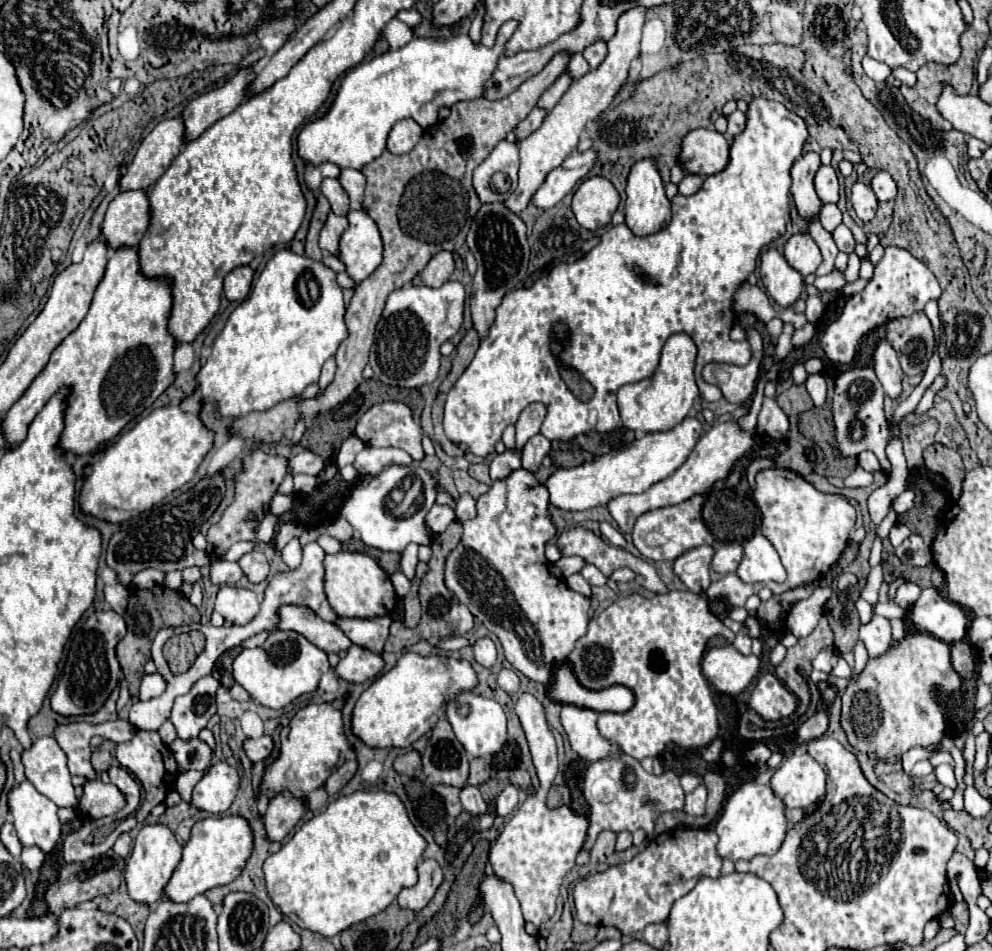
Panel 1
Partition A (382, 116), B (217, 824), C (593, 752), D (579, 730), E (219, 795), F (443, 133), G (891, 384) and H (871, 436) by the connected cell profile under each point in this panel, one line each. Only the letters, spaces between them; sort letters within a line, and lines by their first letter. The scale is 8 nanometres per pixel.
A
B
C D
E
F
G
H

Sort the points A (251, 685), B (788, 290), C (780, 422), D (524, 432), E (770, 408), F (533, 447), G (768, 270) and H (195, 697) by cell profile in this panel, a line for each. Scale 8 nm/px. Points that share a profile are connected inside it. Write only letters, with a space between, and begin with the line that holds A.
A
B G
C E
D
F
H

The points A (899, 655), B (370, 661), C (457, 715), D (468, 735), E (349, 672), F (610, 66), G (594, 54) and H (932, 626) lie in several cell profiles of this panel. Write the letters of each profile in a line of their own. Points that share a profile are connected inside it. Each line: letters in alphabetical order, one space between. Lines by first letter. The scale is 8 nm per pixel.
A
B E
C D
F
G
H

